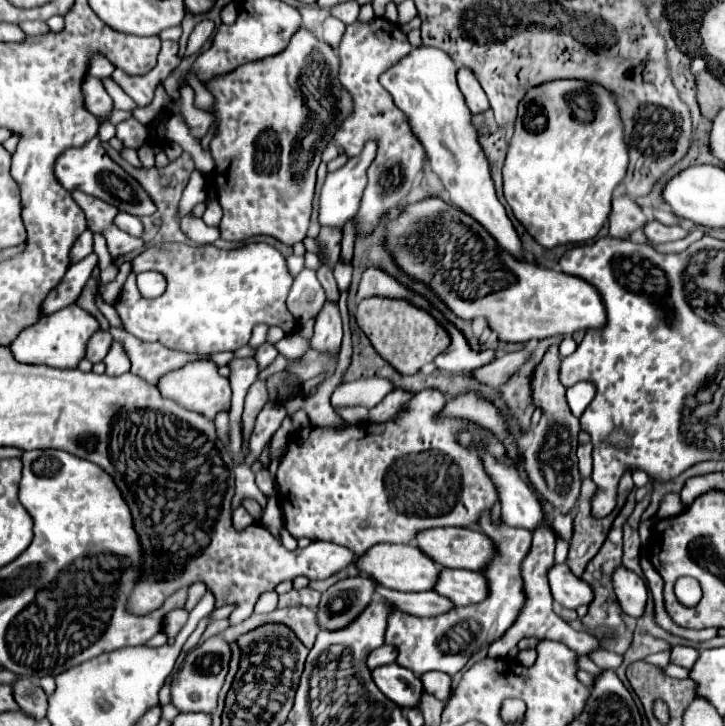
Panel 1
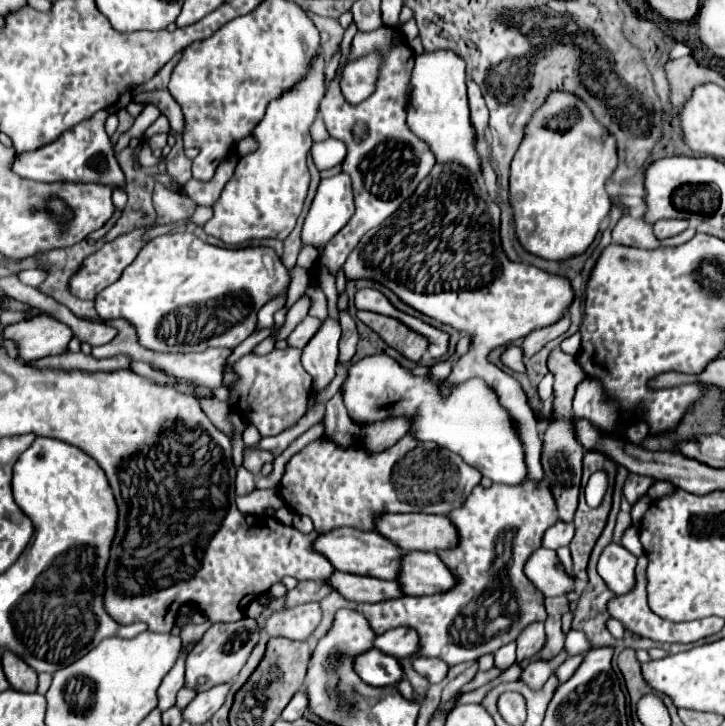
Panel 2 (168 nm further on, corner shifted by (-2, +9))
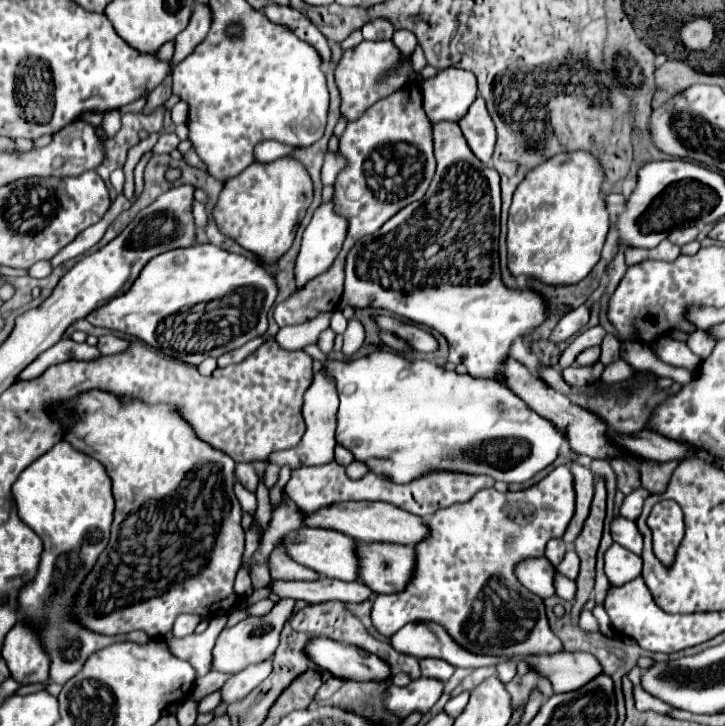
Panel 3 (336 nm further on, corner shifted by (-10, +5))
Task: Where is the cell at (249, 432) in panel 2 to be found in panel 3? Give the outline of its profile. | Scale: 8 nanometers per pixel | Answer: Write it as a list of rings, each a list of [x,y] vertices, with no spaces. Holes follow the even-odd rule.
[[[322,366],[316,374],[314,380],[310,384],[310,388],[304,394],[304,406],[302,406],[302,416],[306,422],[306,434],[302,438],[302,442],[292,448],[292,450],[284,450],[284,452],[276,452],[272,454],[272,458],[268,458],[272,464],[284,466],[288,464],[290,468],[296,466],[318,466],[318,464],[326,464],[334,458],[334,432],[336,432],[336,410],[338,410],[338,394],[336,394],[336,384],[332,382],[332,376],[328,374],[326,366]]]

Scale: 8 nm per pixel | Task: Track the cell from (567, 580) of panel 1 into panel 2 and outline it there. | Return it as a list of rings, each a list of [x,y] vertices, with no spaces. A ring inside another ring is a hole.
[[[538,548],[526,560],[524,574],[544,596],[564,596],[576,584],[560,566],[556,552],[548,548]]]

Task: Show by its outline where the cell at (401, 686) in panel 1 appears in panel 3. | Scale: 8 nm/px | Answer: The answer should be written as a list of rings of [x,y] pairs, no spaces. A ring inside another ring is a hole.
[[[316,638],[306,652],[320,670],[330,670],[334,676],[354,682],[386,682],[392,678],[388,662],[376,654],[368,654],[358,646],[334,642],[330,638]]]

